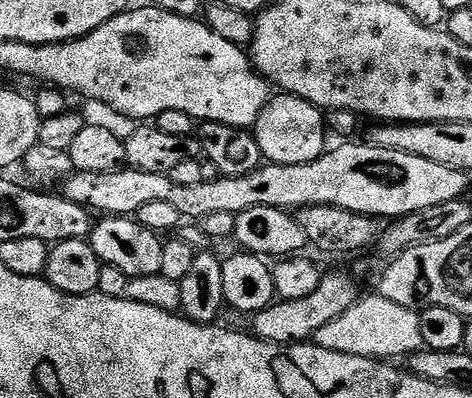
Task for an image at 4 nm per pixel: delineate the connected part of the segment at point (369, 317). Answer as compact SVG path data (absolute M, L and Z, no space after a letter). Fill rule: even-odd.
M378 293L364 294L355 306L323 327L321 346L337 353L384 361L395 361L398 355L410 357L423 347L419 311L393 305L393 301L381 297Z

